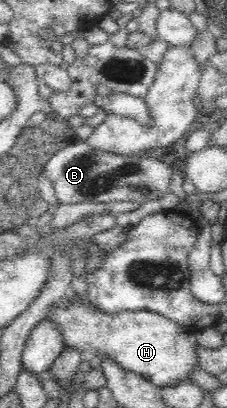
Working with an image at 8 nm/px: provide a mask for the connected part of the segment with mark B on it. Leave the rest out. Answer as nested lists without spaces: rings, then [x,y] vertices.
[[[83,140],[67,146],[51,156],[44,166],[45,178],[53,186],[56,197],[63,204],[133,202],[144,203],[165,196],[171,182],[171,166],[149,156],[124,158],[105,152],[94,152]]]

